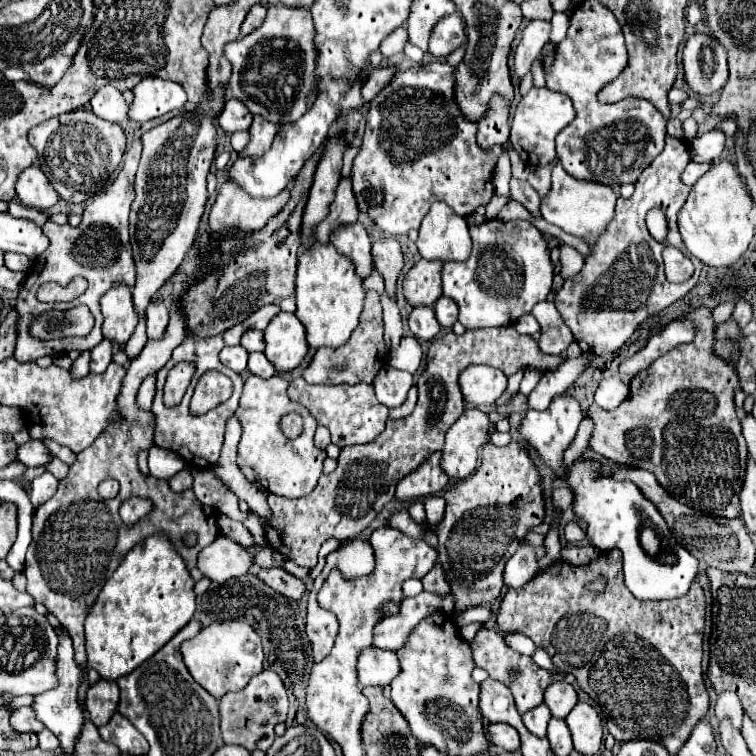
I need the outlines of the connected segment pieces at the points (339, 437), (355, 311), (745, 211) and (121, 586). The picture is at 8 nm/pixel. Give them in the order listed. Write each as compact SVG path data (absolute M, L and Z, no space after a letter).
M296 378L290 382L288 396L294 402L300 402L302 406L310 408L312 416L318 420L318 424L330 428L332 432L332 444L338 448L352 446L352 444L366 444L372 442L382 430L388 420L388 408L378 404L374 396L374 388L370 384L342 384L342 386L312 386L302 378Z
M314 244L310 250L298 254L296 272L296 316L306 326L306 342L310 348L338 348L354 328L364 304L364 286L354 272L354 264L340 256L332 244Z
M722 160L710 168L692 188L686 204L678 214L680 234L686 248L710 266L730 266L744 256L748 250L754 226L750 222L752 198L742 184L742 178L736 174L734 164Z
M154 534L146 538L126 554L86 616L88 666L104 680L130 674L182 630L192 620L194 610L194 580L184 560L166 536Z

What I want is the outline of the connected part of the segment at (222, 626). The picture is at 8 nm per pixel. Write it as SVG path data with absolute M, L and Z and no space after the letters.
M240 620L214 622L202 628L192 640L186 640L182 644L180 652L184 656L184 664L188 666L192 678L218 700L226 692L242 690L254 674L262 672L262 662L264 662L260 636L248 622Z

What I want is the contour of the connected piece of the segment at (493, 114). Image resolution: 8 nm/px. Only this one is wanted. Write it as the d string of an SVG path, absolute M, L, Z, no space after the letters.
M492 96L488 114L478 122L478 146L488 150L496 144L508 142L510 126L508 126L508 102L500 96Z

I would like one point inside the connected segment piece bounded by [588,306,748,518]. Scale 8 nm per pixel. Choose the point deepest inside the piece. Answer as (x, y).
(680, 422)

